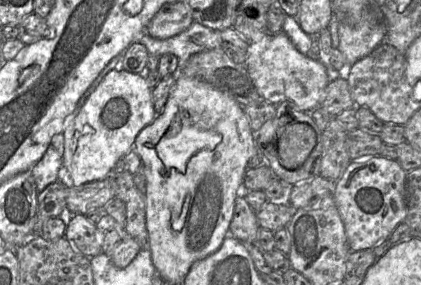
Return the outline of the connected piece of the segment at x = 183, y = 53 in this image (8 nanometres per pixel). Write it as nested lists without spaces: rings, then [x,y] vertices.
[[[193,22],[189,28],[167,39],[157,39],[148,33],[143,33],[139,38],[148,50],[149,54],[161,56],[164,54],[173,54],[178,58],[178,71],[180,67],[192,55],[221,48],[220,30],[213,30],[200,23]]]

